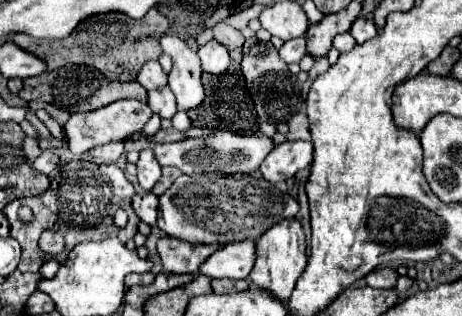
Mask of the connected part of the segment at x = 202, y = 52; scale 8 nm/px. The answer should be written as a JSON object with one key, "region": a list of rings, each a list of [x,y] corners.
{"region":[[[215,39],[199,49],[199,59],[201,59],[201,69],[211,75],[219,75],[229,67],[227,49],[221,43],[217,43]]]}

